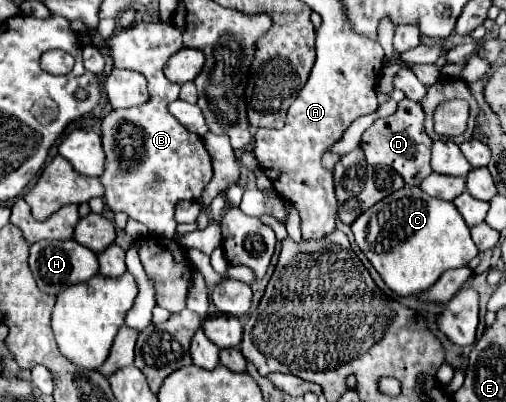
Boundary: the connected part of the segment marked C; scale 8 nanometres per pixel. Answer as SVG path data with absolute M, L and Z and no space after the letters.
M407 185L361 213L351 223L351 231L355 243L395 295L419 295L445 271L465 267L479 253L471 241L469 227L455 215L459 211L453 203L429 197L419 187Z

